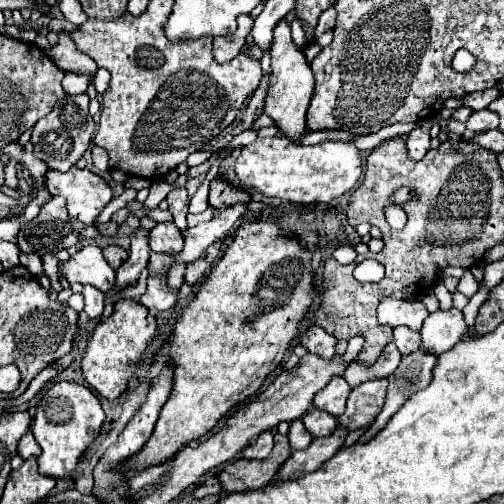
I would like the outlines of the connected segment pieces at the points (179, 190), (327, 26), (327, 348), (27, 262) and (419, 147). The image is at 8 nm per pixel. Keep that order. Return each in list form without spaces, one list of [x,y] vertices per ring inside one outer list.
[[[174,187],[168,197],[166,197],[168,205],[170,205],[170,213],[174,215],[174,225],[180,231],[186,231],[186,215],[188,215],[188,191],[184,187]]]
[[[330,7],[330,9],[326,9],[326,11],[320,15],[320,21],[318,21],[318,27],[316,27],[316,37],[318,37],[320,33],[324,33],[324,31],[330,31],[334,25],[336,25],[336,9]]]
[[[308,327],[302,337],[300,337],[300,345],[308,351],[308,353],[314,353],[322,359],[332,359],[334,357],[334,345],[336,345],[336,339],[332,335],[328,335],[324,329],[320,327]]]
[[[22,253],[20,255],[20,265],[26,267],[28,271],[32,271],[34,275],[46,275],[44,267],[42,267],[42,259],[38,255],[26,255],[26,253]]]
[[[430,125],[414,129],[408,137],[406,137],[406,145],[408,145],[408,155],[410,159],[422,159],[428,149],[430,149],[430,133],[428,133]]]

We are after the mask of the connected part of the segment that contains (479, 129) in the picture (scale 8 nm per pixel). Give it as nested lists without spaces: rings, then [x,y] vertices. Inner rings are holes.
[[[482,109],[482,111],[474,111],[472,117],[466,121],[466,127],[472,131],[472,133],[484,133],[484,131],[490,131],[490,129],[496,129],[498,127],[498,117],[494,117],[494,113],[488,113],[488,109]]]

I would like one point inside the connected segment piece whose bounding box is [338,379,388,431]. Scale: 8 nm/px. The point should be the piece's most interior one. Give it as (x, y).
(365, 402)

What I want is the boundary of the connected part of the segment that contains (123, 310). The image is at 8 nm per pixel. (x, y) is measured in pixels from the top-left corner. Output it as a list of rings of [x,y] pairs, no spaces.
[[[120,299],[114,305],[114,313],[100,321],[90,333],[88,333],[88,347],[82,355],[82,373],[86,381],[106,399],[116,399],[128,385],[130,377],[136,371],[136,365],[152,341],[156,333],[156,319],[154,315],[144,309],[138,301],[132,299]]]

